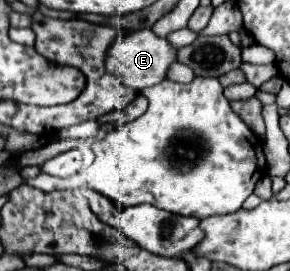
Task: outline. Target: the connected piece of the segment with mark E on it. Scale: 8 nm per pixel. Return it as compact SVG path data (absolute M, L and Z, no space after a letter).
M135 30L135 32L125 32L121 34L109 48L105 66L111 74L115 74L125 86L141 92L143 88L149 88L161 80L165 80L165 70L169 64L177 60L177 52L171 48L171 44L165 38L155 36L151 30Z

